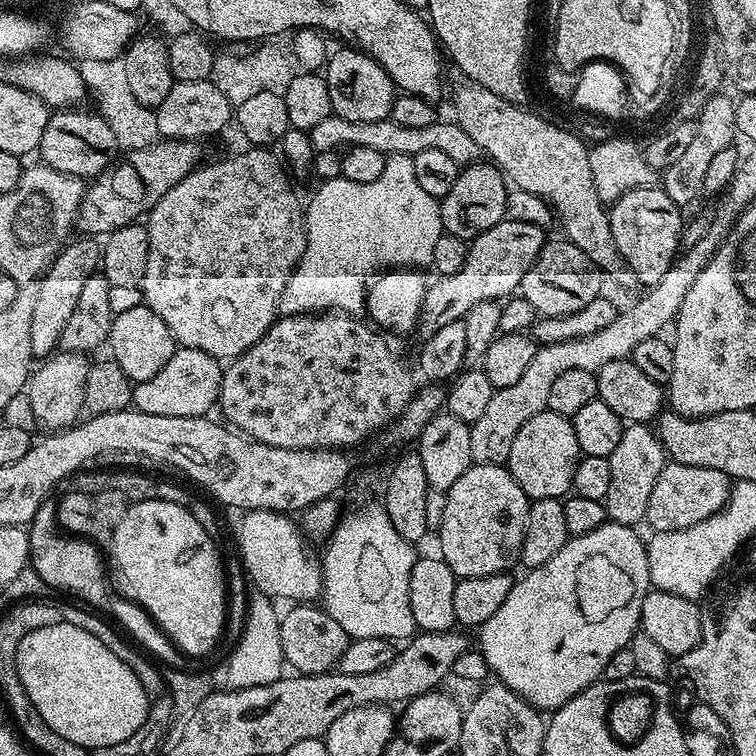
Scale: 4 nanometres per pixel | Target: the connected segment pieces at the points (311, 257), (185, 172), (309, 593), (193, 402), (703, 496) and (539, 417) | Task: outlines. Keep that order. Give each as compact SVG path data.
M393 153L389 155L385 159L382 178L378 178L378 182L366 182L363 184L362 182L350 182L343 178L337 178L323 181L319 186L321 188L313 194L312 201L309 204L307 201L304 213L304 225L308 231L306 234L306 250L302 254L300 261L296 264L296 269L290 274L290 282L286 282L286 290L282 290L280 312L283 315L302 316L305 314L319 314L329 310L339 310L349 314L360 314L360 311L363 313L366 308L366 293L370 283L369 277L373 274L379 273L381 270L395 270L398 268L420 270L425 266L431 265L434 246L438 242L438 238L445 235L442 218L440 217L440 200L435 196L426 194L426 190L422 190L422 186L418 186L418 178L414 178L414 162L411 155L406 153Z
M157 139L144 149L129 151L111 170L100 173L85 187L84 197L76 215L76 228L93 238L118 230L127 224L137 223L151 212L166 194L182 178L186 178L201 167L201 145L195 140Z
M245 511L240 520L240 556L244 559L244 568L252 579L255 591L261 596L277 598L281 596L288 602L316 602L321 599L321 588L323 578L321 576L321 565L308 553L306 537L298 527L291 515L283 512L250 512Z
M177 347L176 353L154 374L154 378L139 381L132 390L131 407L142 414L167 414L170 418L194 418L195 416L208 416L211 408L217 407L220 398L220 383L224 377L224 368L221 361L215 356L206 354L202 350Z
M665 463L658 482L650 494L650 503L646 506L644 520L652 532L673 532L686 530L714 514L718 514L728 505L728 495L732 493L733 481L722 470L710 470L706 466L682 466Z
M545 410L534 414L534 418L530 418L530 422L518 430L518 435L510 446L510 458L506 467L514 482L522 486L529 501L542 498L559 500L572 492L574 470L581 455L578 434L574 434L571 419Z

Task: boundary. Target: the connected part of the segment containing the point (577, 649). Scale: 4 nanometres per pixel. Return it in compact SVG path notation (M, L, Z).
M606 522L602 526L598 526L598 530L590 530L590 534L569 538L548 562L543 562L537 568L527 569L523 573L525 576L513 583L510 594L506 594L506 602L502 602L502 606L498 606L498 611L478 629L478 635L480 635L478 650L486 658L489 673L499 683L505 684L510 690L514 690L514 694L521 696L527 704L531 704L534 708L555 710L562 707L566 702L570 702L570 698L574 698L582 690L586 690L591 684L603 677L606 662L610 662L611 656L618 654L618 650L628 647L628 643L636 635L642 614L642 598L646 598L646 594L650 590L648 549L645 541L643 539L640 541L640 536L636 531L635 527L626 524Z

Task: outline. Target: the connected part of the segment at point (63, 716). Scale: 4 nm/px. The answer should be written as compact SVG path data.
M56 624L34 629L18 646L17 668L26 694L30 702L34 702L34 710L38 710L42 722L46 722L54 734L62 734L66 742L74 742L89 750L116 746L126 742L146 722L150 697L138 674L134 674L131 664L122 662L122 658L106 650L94 634L86 634L84 628Z

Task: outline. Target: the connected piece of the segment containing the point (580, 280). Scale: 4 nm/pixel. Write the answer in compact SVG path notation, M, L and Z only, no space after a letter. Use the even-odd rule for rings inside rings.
M567 238L559 239L549 239L545 243L534 266L526 270L518 289L519 295L530 302L541 317L574 314L582 310L582 306L590 306L590 302L594 302L605 291L606 276L600 267L590 262L590 258L586 258L586 254L582 254L582 250L578 250L578 246L571 244Z

